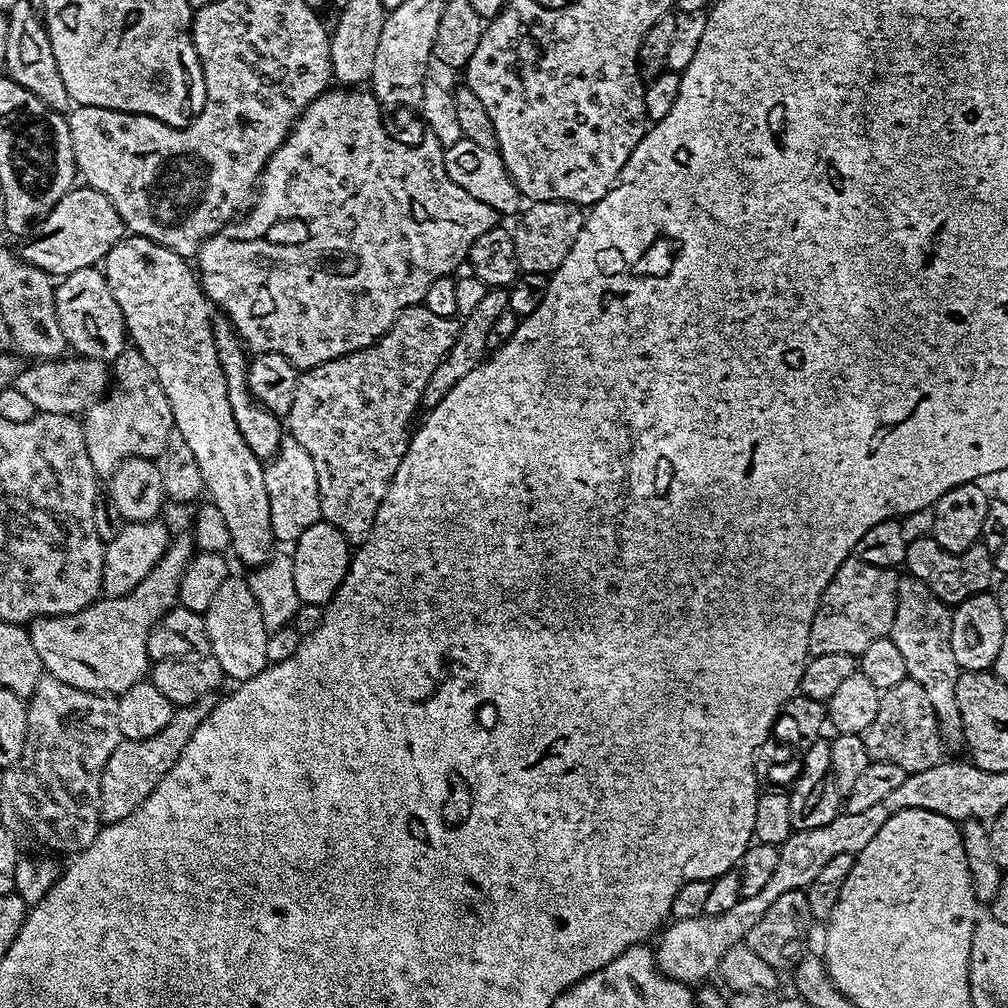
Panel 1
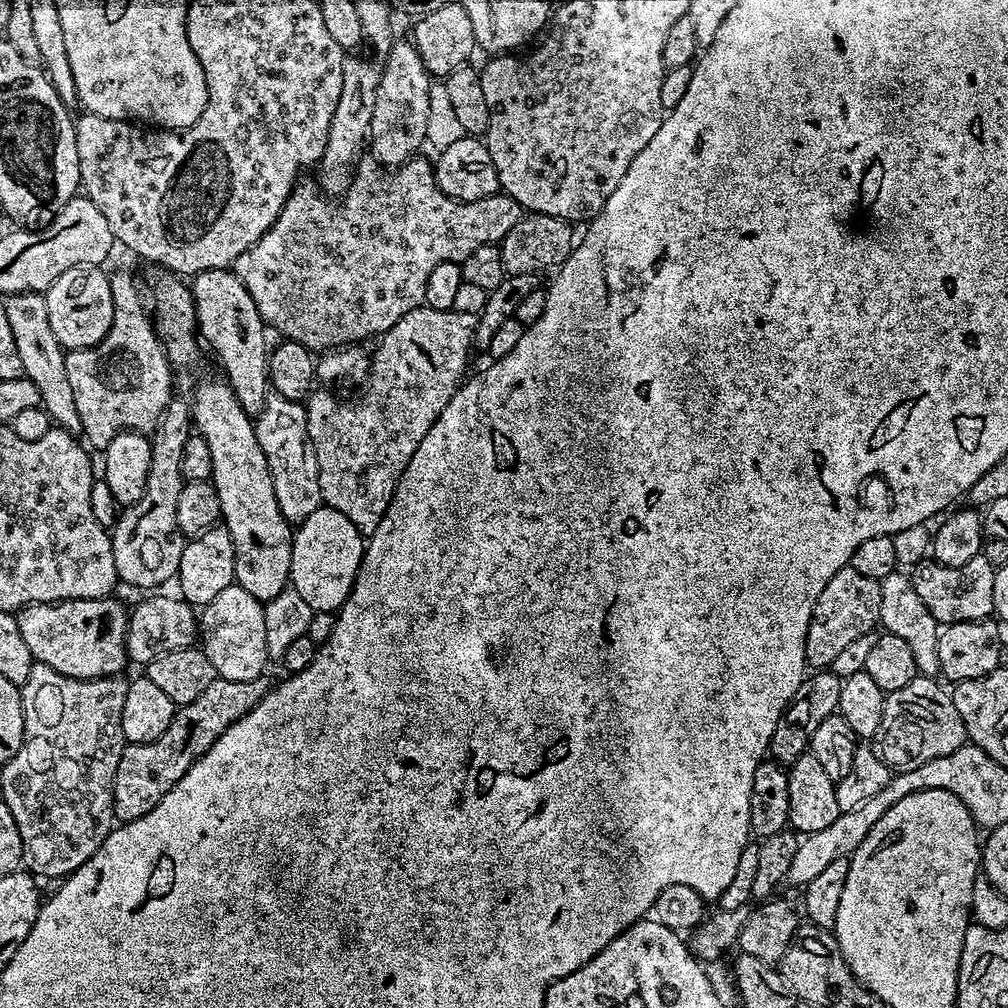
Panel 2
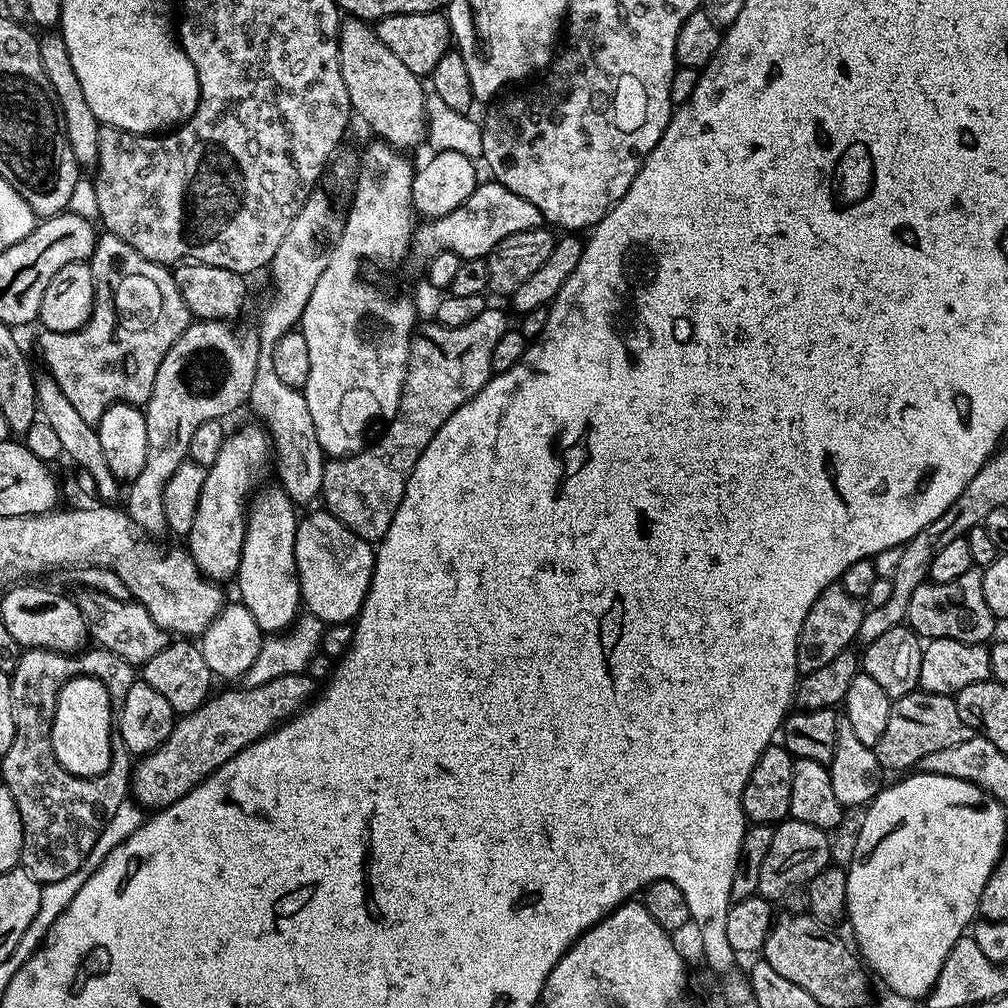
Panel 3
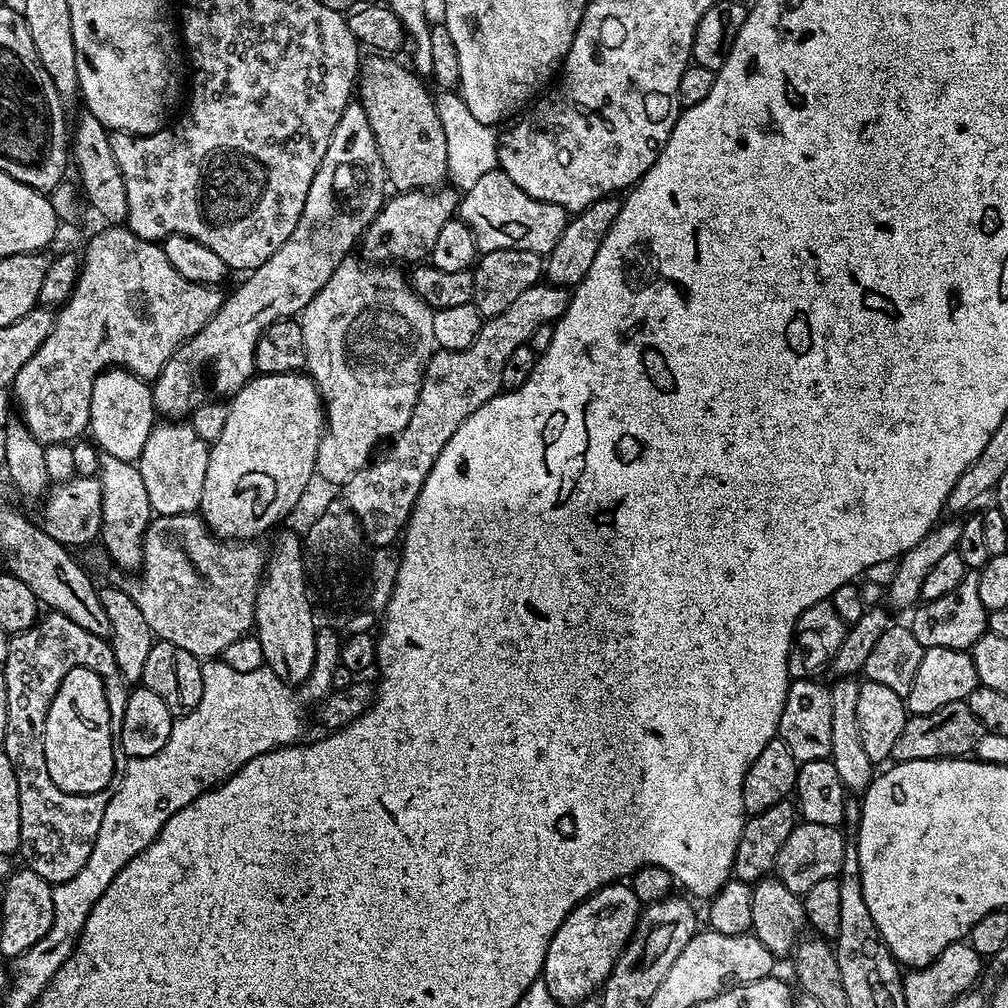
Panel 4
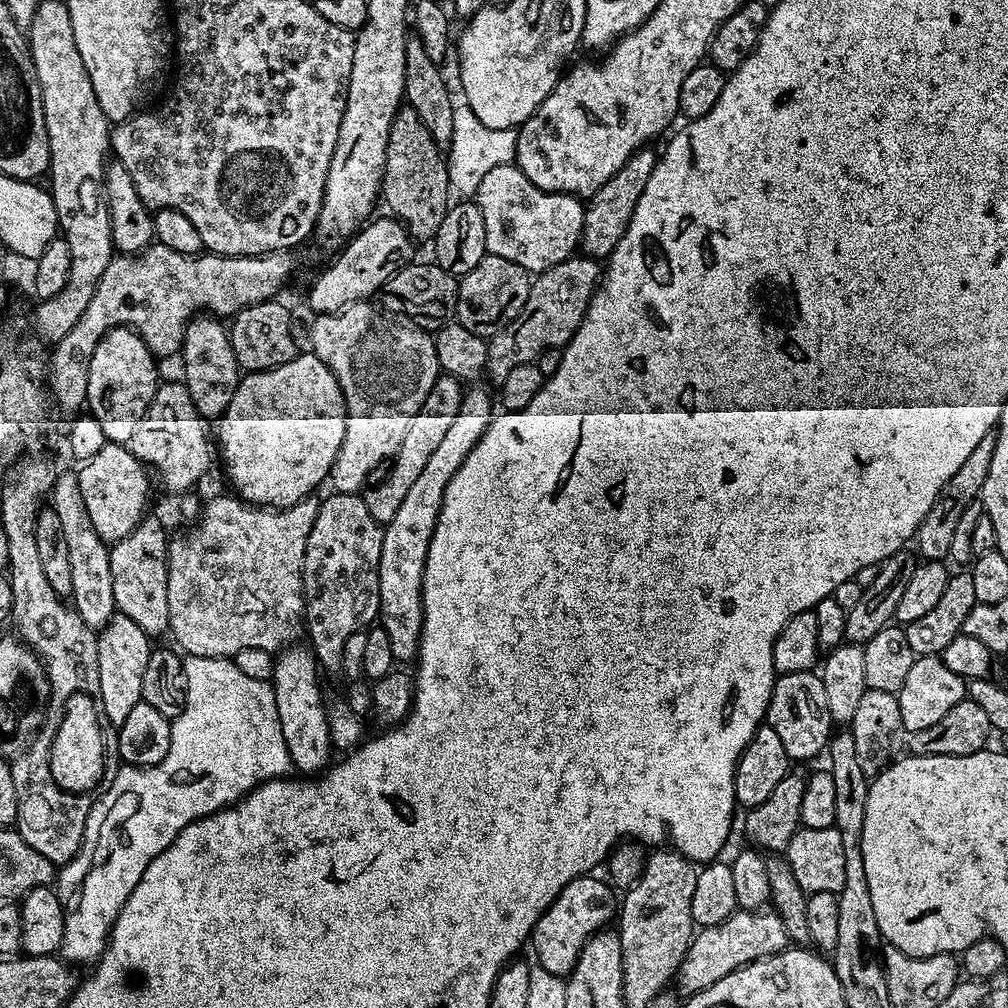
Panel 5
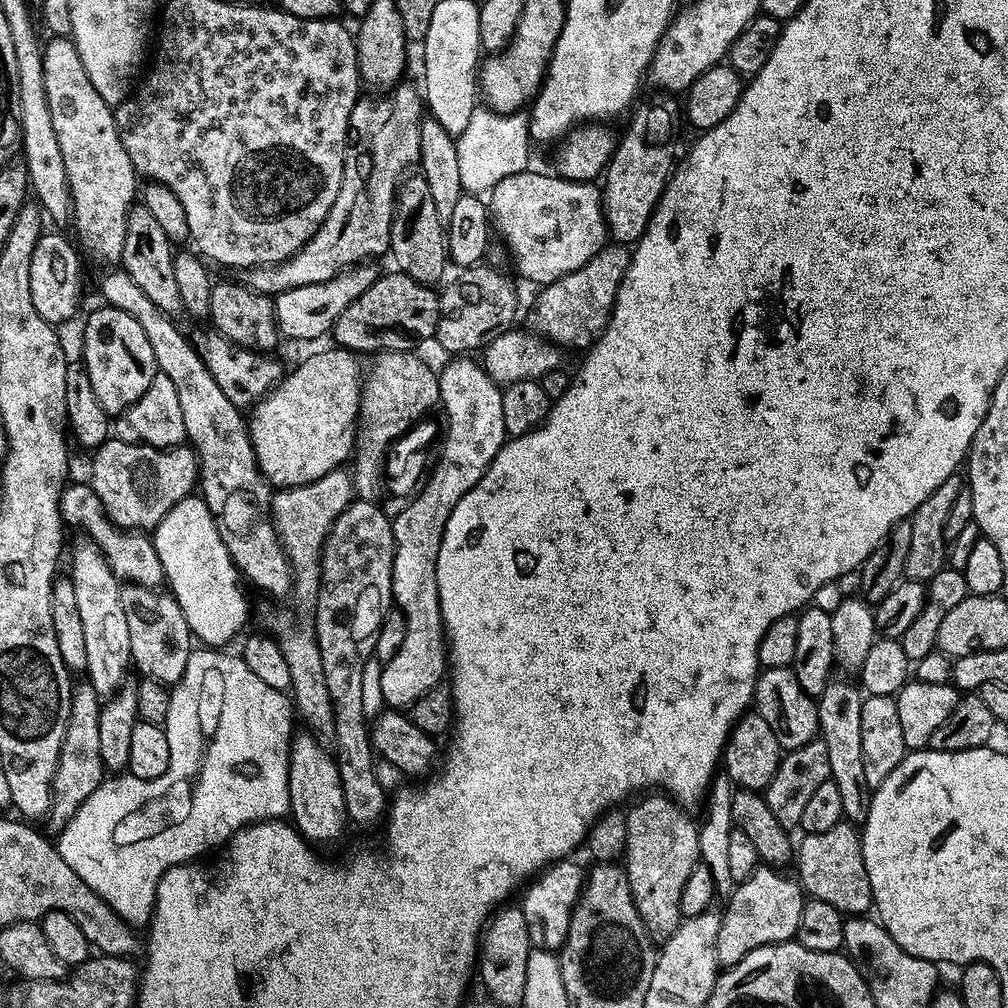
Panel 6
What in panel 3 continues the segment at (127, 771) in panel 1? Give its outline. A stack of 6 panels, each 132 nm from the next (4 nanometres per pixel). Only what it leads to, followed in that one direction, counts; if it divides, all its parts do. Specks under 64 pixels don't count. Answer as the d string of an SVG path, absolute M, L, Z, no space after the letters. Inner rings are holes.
M307 671L282 674L253 688L225 688L228 688L225 692L217 691L209 696L198 710L183 713L157 748L139 757L132 769L130 796L141 808L163 810L178 802L206 777L225 767L234 754L280 727L285 720L291 720L297 712L305 711L318 692L317 681Z

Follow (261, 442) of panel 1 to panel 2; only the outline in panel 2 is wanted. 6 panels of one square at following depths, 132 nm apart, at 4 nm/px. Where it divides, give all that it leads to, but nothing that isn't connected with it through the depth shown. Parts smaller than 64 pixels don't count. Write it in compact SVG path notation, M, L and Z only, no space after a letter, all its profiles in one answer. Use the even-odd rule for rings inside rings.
M228 268L202 270L191 277L190 287L196 307L199 339L203 343L205 340L212 347L212 352L224 371L223 379L234 394L238 406L242 406L242 410L254 418L264 405L268 384L270 344L264 341L264 319L258 314L250 294L236 277L235 271Z

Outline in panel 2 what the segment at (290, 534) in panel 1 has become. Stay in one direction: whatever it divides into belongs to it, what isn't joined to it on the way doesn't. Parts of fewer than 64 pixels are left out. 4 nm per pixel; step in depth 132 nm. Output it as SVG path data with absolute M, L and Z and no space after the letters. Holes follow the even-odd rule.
M268 394L264 397L260 412L254 417L254 423L258 446L262 446L262 454L266 454L266 466L270 470L278 510L282 510L289 525L300 525L322 505L316 455L308 441L307 409L301 401Z

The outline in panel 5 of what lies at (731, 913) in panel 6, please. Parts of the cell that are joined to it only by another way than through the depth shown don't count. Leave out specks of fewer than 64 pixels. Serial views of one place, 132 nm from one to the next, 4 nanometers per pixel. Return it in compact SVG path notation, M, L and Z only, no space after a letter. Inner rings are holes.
M738 910L730 918L726 918L726 922L722 922L718 926L699 929L693 935L692 941L688 944L686 954L680 963L680 969L677 970L674 977L674 984L677 984L684 991L683 995L685 997L693 996L696 992L701 992L710 986L714 986L714 982L722 982L722 978L726 978L726 974L738 970L750 962L760 960L763 956L773 956L784 951L785 948L789 947L789 944L786 926L782 924L782 918L775 911L757 910L745 912Z

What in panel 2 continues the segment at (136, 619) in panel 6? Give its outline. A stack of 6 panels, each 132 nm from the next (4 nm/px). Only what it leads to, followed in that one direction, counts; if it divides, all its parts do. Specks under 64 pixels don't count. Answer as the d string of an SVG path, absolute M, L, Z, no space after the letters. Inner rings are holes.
M36 291L13 292L3 301L6 310L6 322L10 322L10 330L14 334L14 346L18 346L18 358L22 358L24 367L23 375L38 386L40 403L48 413L53 425L65 428L73 434L80 432L80 419L78 418L78 406L74 406L74 390L70 390L70 378L66 378L66 366L64 357L66 349L60 345L58 338L54 338L54 330L50 327L50 318L46 314L46 302L43 295Z

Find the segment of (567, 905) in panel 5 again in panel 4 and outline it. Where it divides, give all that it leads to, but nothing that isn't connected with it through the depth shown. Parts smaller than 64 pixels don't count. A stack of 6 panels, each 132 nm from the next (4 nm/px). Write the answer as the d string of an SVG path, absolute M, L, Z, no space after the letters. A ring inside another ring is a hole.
M617 882L590 894L558 926L546 950L542 979L550 995L560 1005L579 1005L580 1001L595 997L603 989L610 970L618 962L625 944L632 936L642 905L631 883Z

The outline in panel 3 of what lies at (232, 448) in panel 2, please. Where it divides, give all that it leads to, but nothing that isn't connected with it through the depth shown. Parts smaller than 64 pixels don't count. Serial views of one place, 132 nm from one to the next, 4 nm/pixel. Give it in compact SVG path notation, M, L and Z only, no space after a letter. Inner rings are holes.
M261 487L251 497L246 513L242 558L234 577L240 591L239 603L254 614L261 633L280 634L292 627L302 603L299 574L295 564L295 532L298 523L297 505L284 493L283 488Z

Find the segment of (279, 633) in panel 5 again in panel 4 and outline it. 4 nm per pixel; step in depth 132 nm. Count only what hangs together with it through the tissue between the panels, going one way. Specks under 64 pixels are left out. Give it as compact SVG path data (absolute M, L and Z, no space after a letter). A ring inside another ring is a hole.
M187 512L186 514L174 514L173 516L156 516L152 523L148 525L144 535L144 562L140 584L127 585L126 591L134 598L138 610L142 610L142 618L146 618L146 626L150 626L153 637L156 640L165 640L174 646L182 646L182 650L190 650L190 654L201 658L216 658L230 646L230 642L236 642L238 638L249 635L253 631L256 618L256 592L260 588L260 582L264 574L266 563L265 553L260 553L259 543L256 542L233 542L221 540L218 536L213 536L207 524L200 519L199 515Z

